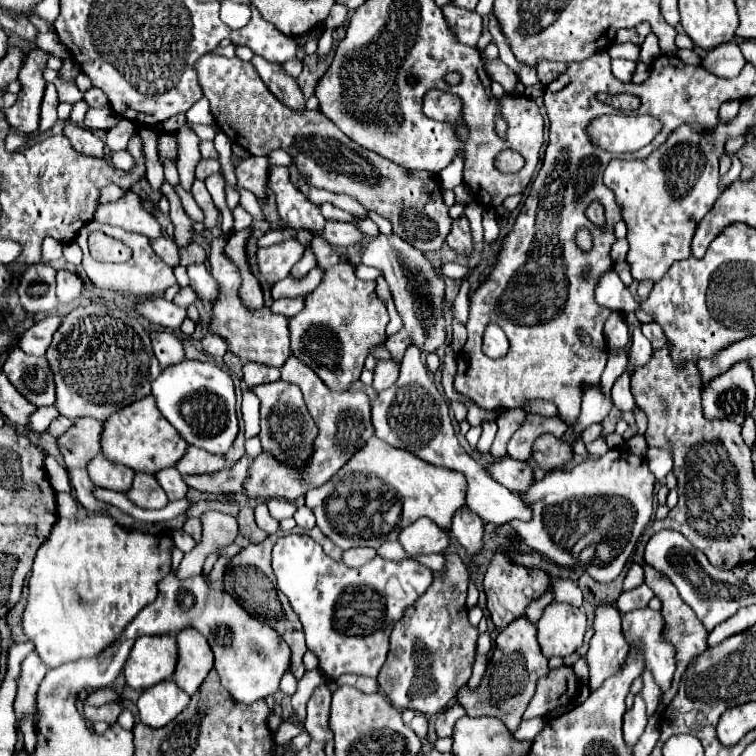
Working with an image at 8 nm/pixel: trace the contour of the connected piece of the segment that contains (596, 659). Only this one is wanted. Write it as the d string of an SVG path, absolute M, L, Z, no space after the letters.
M601 605L595 613L595 635L585 655L589 667L589 689L595 691L607 677L617 673L629 653L629 643L621 631L621 615L611 605Z

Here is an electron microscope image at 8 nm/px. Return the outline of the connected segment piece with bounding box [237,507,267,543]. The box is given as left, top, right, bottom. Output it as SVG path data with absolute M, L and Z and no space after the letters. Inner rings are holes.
M243 507L237 515L237 521L239 521L239 533L249 539L251 543L261 543L267 539L267 533L261 531L253 519L253 509L251 507Z

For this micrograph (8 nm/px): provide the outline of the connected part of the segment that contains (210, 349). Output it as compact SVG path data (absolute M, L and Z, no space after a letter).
M207 335L205 339L201 339L201 347L203 347L203 351L207 355L217 357L217 359L221 359L225 355L225 351L227 351L227 343L217 335Z

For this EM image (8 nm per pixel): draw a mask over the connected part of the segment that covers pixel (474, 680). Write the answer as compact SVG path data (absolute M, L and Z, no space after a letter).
M477 655L477 657L475 657L475 663L473 663L473 675L471 675L471 679L469 679L469 687L477 687L477 685L479 685L481 677L483 677L483 673L485 673L487 661L489 661L487 655Z

